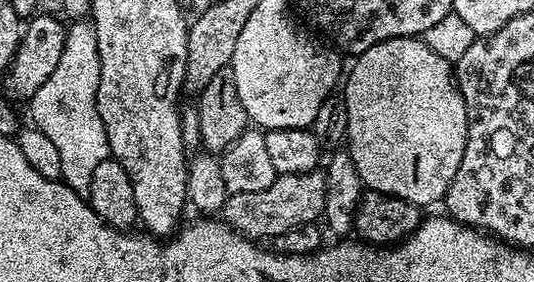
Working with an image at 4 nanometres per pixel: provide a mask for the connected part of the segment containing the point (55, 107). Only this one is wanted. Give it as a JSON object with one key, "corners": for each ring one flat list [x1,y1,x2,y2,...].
{"corners":[[87,20,72,21,66,27,65,48,61,48,61,60,57,60,57,68,49,75,49,80,37,88,35,95,29,99,31,118,34,129,45,132,49,140,57,148,61,159,61,178,73,192,90,195,93,184,93,171,97,164,109,158,111,149,105,136,105,124,101,124,101,112,97,112,97,84,101,80,101,56,97,52,97,32,94,25]]}

